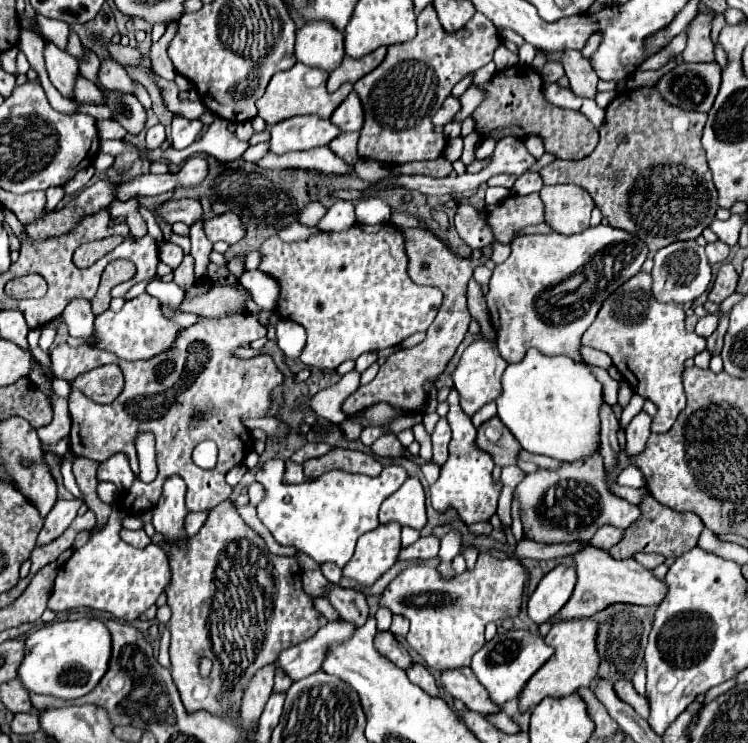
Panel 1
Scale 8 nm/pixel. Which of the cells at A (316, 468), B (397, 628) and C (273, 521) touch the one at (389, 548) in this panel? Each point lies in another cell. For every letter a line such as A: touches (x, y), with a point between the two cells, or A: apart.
A: apart
B: apart
C: touches (356, 543)

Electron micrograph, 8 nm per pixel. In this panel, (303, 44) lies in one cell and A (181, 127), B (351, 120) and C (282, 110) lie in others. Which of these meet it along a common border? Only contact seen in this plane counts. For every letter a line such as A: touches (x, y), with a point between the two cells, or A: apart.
A: apart
B: apart
C: touches (303, 63)

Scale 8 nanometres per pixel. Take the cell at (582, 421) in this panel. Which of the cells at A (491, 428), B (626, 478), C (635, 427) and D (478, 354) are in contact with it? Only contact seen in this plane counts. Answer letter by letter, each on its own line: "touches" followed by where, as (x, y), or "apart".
A: touches (510, 431)
B: apart
C: apart
D: touches (501, 383)

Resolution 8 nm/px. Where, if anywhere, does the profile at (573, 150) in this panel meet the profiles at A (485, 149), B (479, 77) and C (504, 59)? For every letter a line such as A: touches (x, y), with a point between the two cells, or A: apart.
A: touches (492, 139)
B: touches (488, 80)
C: touches (507, 67)

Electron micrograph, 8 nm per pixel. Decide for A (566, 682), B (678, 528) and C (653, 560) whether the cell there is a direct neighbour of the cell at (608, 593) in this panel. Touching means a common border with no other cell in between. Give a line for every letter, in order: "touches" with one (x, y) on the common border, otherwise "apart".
A: touches (572, 619)
B: touches (618, 559)
C: touches (642, 565)

